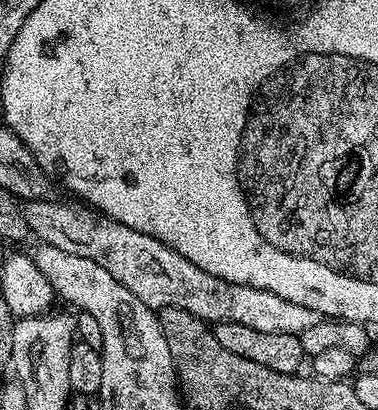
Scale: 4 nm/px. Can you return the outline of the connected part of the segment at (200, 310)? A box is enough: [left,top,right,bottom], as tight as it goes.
[24,198,323,337]

